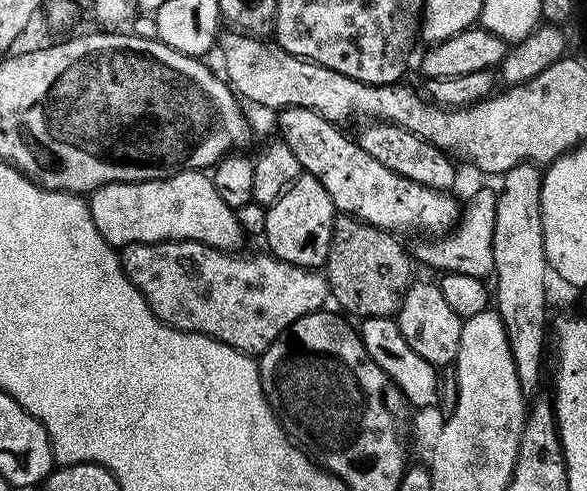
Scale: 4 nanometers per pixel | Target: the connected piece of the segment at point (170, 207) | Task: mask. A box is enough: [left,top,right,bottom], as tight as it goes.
[88,171,243,250]

